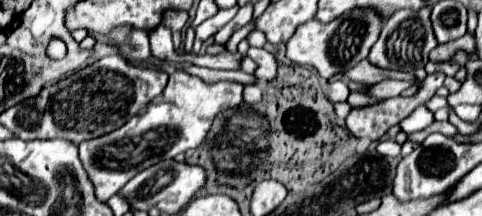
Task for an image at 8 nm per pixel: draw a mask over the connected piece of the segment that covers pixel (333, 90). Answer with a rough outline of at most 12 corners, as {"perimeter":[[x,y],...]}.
{"perimeter":[[342,80],[332,82],[326,98],[332,104],[344,102],[350,94]]}

